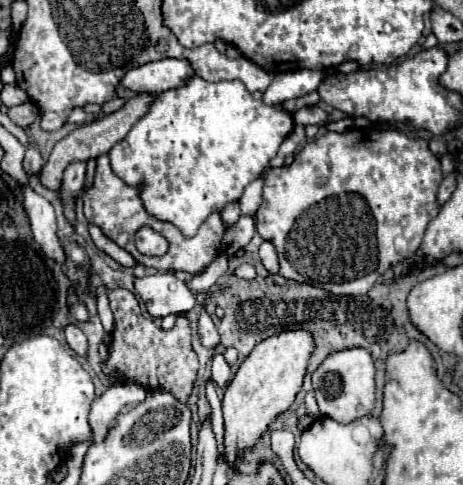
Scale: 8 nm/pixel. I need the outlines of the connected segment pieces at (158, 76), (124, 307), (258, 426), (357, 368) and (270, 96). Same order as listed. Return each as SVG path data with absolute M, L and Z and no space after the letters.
M165 58L127 72L127 76L123 78L123 88L147 94L161 94L165 90L185 86L185 82L189 82L193 76L195 70L189 60Z
M111 290L109 292L109 304L111 304L111 310L115 316L115 330L113 330L113 348L109 348L109 360L103 366L103 372L113 374L115 370L119 370L121 382L129 380L129 382L137 382L145 388L165 388L175 398L179 398L181 402L187 402L193 384L197 380L197 370L199 370L197 354L191 348L191 320L187 318L187 314L179 314L175 326L171 330L163 330L163 328L155 326L155 322L151 318L143 316L137 298L129 290Z
M289 330L277 336L271 336L259 342L253 352L239 366L237 374L225 388L225 396L221 400L223 418L225 418L225 438L223 438L223 458L229 466L267 432L269 424L275 418L289 410L297 392L301 390L303 376L307 370L307 360L313 352L313 336L305 330Z
M337 350L313 372L313 390L321 416L329 416L341 424L349 424L361 416L369 416L375 406L375 366L369 350Z
M295 70L295 72L277 74L271 86L263 92L263 102L275 106L275 104L283 104L285 100L305 96L317 90L321 80L323 80L323 72L319 70Z

